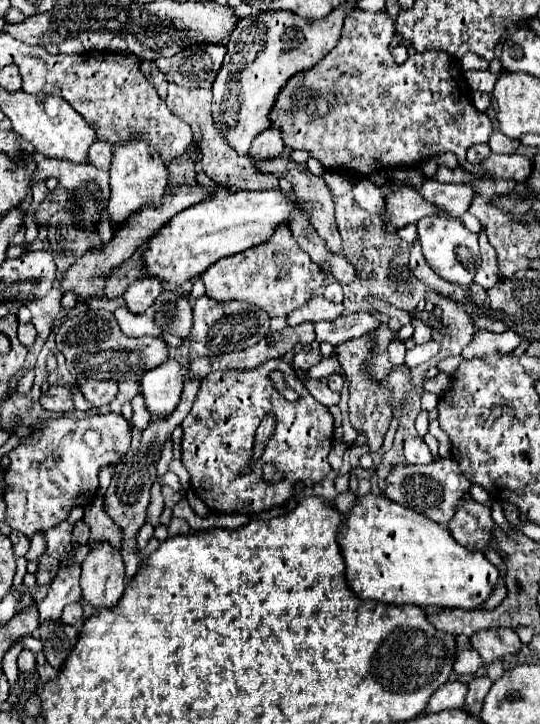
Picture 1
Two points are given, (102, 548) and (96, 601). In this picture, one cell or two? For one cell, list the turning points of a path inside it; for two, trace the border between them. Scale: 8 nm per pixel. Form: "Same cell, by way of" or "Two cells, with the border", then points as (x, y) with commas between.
Same cell, by way of (101, 575)

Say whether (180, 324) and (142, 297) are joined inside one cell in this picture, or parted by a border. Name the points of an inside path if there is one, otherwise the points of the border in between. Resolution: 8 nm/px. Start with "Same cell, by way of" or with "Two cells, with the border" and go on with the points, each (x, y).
Two cells, with the border (126, 306), (131, 313), (143, 314), (163, 292)

